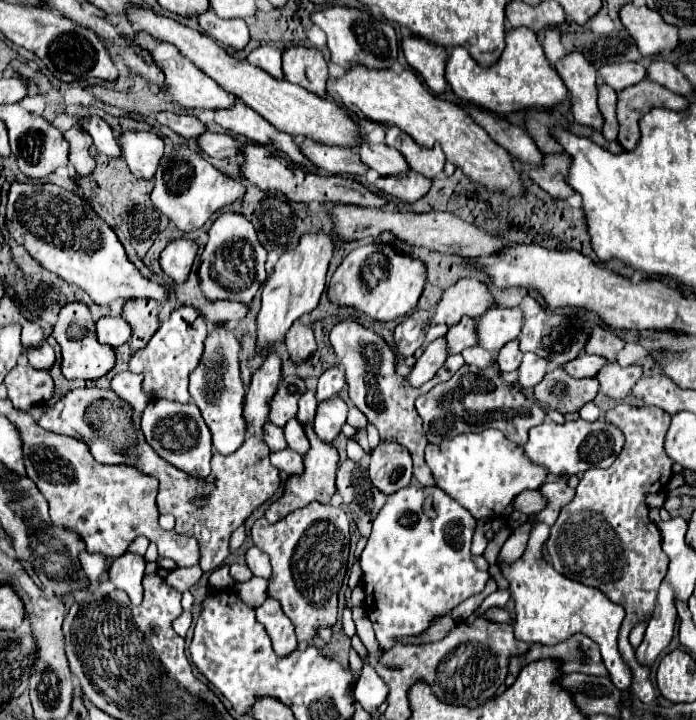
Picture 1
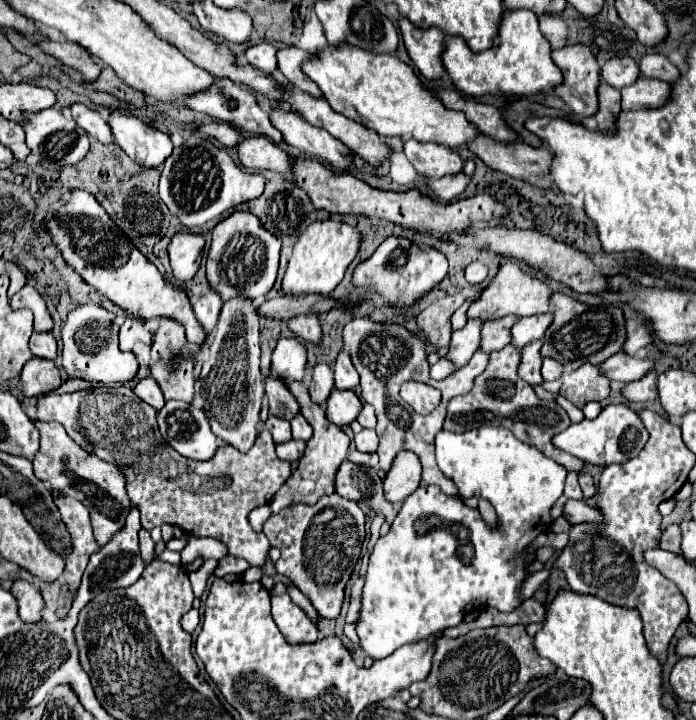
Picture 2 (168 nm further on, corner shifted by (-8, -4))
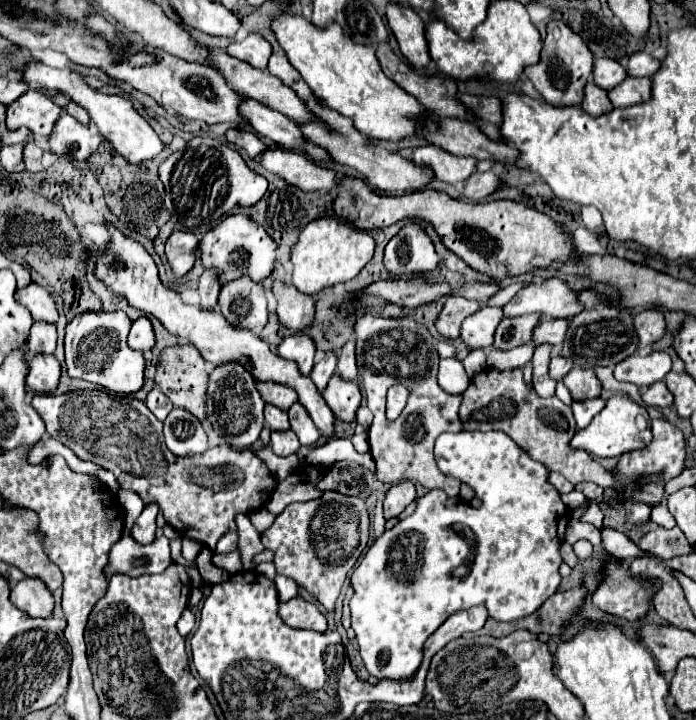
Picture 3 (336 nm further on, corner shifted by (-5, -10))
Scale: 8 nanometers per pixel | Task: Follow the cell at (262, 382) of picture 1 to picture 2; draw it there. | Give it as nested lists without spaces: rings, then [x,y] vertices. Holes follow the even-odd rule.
[[[281,338],[273,350],[271,366],[265,376],[275,380],[289,380],[289,378],[303,378],[307,362],[305,346],[297,338]]]

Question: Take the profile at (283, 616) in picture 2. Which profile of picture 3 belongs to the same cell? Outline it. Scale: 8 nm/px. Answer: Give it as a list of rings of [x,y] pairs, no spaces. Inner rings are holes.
[[[296,596],[288,602],[280,604],[280,616],[288,626],[304,628],[304,630],[318,630],[324,632],[328,628],[324,614],[316,608],[316,604]]]

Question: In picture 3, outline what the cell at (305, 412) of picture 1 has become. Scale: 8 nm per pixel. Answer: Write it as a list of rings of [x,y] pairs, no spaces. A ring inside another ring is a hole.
[[[326,352],[326,356],[324,356],[320,362],[314,364],[310,378],[312,378],[312,382],[316,384],[316,388],[318,388],[320,392],[326,388],[330,376],[334,374],[334,370],[336,370],[336,362],[338,362],[336,354],[334,354],[334,352]]]

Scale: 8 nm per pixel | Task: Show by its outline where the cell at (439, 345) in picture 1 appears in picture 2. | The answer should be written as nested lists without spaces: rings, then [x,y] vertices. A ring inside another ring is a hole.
[[[467,320],[465,328],[453,332],[449,352],[445,358],[455,366],[455,372],[457,372],[457,368],[463,368],[471,360],[475,350],[479,348],[481,324],[483,324],[481,320]]]

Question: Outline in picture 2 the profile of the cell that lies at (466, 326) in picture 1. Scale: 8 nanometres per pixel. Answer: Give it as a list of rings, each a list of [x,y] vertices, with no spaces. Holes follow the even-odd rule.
[[[505,316],[499,320],[489,320],[481,326],[481,344],[479,350],[481,352],[493,352],[493,350],[501,350],[509,344],[509,328],[513,326],[517,318],[515,316]]]

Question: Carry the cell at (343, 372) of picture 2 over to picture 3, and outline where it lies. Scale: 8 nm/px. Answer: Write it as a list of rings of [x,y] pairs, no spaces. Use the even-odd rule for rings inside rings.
[[[350,338],[344,348],[340,350],[340,360],[338,360],[338,370],[340,376],[348,380],[358,380],[358,366],[356,366],[356,342]]]

